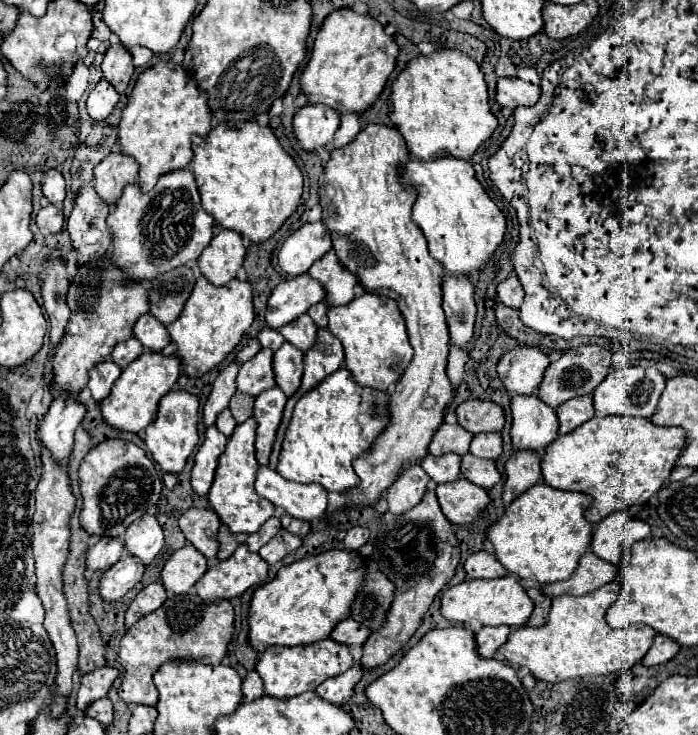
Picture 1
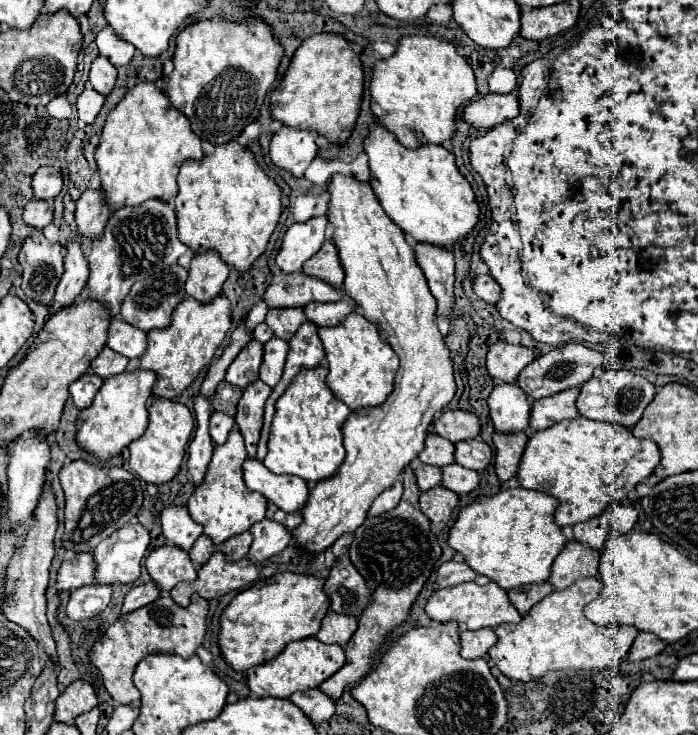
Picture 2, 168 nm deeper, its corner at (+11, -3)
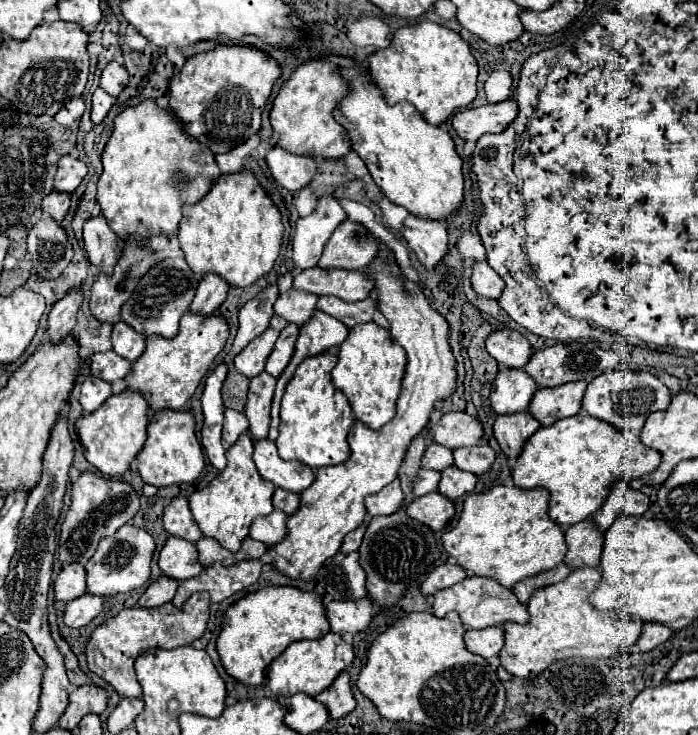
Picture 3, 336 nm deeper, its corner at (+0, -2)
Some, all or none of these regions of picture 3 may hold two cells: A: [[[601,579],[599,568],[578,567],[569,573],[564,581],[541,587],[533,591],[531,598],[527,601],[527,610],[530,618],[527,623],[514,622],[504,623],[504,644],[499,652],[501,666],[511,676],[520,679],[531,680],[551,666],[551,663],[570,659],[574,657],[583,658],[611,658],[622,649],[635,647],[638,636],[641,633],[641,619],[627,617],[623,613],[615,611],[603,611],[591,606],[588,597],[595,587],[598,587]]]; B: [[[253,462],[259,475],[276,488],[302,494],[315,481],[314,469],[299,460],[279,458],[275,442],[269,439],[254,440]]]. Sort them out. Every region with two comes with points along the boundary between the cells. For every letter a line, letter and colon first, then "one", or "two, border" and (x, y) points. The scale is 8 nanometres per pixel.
A: one
B: one

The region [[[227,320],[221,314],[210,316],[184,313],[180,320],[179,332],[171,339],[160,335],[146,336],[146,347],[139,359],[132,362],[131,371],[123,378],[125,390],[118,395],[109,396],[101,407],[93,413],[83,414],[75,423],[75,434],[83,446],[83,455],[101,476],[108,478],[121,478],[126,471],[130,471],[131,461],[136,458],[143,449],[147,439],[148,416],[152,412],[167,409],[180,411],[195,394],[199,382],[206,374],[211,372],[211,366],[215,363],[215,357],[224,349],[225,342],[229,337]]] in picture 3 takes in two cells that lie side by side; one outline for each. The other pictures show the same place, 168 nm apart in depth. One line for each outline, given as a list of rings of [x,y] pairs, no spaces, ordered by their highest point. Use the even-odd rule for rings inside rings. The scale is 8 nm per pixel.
[[[184,313],[175,337],[167,339],[160,335],[146,336],[145,351],[132,362],[131,371],[123,378],[125,390],[142,393],[151,413],[167,409],[183,410],[195,394],[199,382],[211,372],[215,357],[224,349],[229,330],[227,320],[221,314],[203,316]]]
[[[132,390],[121,391],[118,395],[109,396],[101,407],[93,413],[83,414],[75,423],[75,434],[79,437],[79,442],[83,446],[83,455],[101,476],[108,478],[121,478],[126,471],[130,471],[131,461],[136,458],[139,451],[143,449],[147,439],[148,416],[151,414],[148,410],[148,403],[142,393]]]

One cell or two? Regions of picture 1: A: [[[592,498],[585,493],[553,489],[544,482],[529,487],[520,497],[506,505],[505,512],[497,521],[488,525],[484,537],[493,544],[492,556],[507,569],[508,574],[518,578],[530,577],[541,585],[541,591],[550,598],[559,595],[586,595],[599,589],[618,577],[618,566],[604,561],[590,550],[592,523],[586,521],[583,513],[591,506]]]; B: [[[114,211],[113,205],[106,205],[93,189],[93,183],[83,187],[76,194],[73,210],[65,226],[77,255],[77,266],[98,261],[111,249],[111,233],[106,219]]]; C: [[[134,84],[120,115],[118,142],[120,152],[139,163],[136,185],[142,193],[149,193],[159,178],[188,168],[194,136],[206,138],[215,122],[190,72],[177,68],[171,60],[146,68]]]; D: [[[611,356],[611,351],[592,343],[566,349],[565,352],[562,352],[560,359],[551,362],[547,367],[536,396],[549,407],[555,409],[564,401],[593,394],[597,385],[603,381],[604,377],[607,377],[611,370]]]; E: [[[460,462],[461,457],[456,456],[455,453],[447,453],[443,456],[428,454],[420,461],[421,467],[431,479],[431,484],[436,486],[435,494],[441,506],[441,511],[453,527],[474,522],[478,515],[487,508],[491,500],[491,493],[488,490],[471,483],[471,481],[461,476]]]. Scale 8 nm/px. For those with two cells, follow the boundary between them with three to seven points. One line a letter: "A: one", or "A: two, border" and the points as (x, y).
A: two, border (589, 550), (578, 559), (573, 572), (566, 579), (547, 583), (541, 587)
B: one
C: one
D: one
E: two, border (460, 475), (452, 481), (441, 482), (435, 485)

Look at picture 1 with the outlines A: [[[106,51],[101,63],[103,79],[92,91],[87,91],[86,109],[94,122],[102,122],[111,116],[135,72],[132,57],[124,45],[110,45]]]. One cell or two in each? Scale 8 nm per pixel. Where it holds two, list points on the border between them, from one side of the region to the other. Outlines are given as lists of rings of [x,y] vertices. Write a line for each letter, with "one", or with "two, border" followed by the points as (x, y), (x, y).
A: two, border (103, 78), (112, 86), (121, 94)

